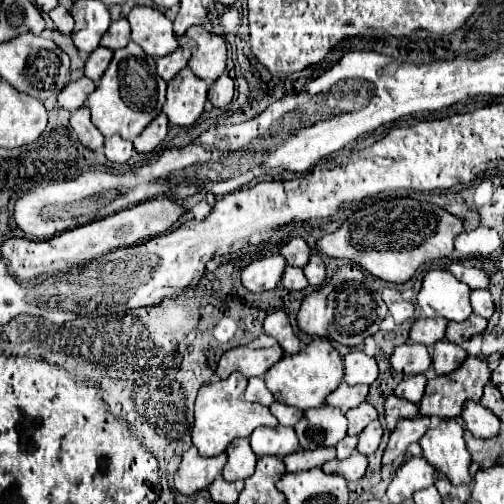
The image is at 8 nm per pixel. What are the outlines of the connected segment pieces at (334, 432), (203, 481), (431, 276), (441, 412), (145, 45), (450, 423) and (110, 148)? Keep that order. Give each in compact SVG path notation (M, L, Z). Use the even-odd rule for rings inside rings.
M320 406L306 410L304 418L294 426L300 448L316 450L322 446L336 446L346 436L346 416L340 408Z
M192 446L182 456L182 462L174 474L174 486L184 496L196 494L206 486L210 486L216 476L220 476L224 464L226 464L226 454L204 458Z
M430 270L418 292L418 306L426 318L442 316L446 320L464 322L468 314L472 314L470 288L448 270Z
M468 356L460 364L460 368L454 370L452 374L448 374L448 376L436 376L436 378L428 380L424 398L420 402L420 414L422 416L438 416L438 418L456 418L456 416L460 416L462 404L466 400L478 402L482 398L482 388L486 386L488 380L490 380L488 362L484 358L478 358L478 356Z
M134 6L128 14L132 40L152 58L160 58L178 50L172 22L158 10L148 6Z
M440 420L436 428L428 428L428 432L420 438L420 446L424 458L454 484L470 484L472 476L468 472L470 452L466 450L466 442L462 438L462 426L456 420Z
M120 136L106 138L106 142L104 142L104 154L106 154L106 158L108 158L110 162L114 162L114 164L124 164L124 162L128 162L130 156L132 156L132 152L134 152L132 142L130 142L130 140L124 140L124 138L120 138Z

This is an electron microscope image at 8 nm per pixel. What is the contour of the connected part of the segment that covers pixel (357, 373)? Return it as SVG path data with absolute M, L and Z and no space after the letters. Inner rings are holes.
M352 350L350 354L344 356L344 370L346 370L344 380L350 386L356 386L356 384L370 386L378 376L376 360L372 356L366 356L360 350Z

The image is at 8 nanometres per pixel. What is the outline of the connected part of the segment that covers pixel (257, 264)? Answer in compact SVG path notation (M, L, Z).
M280 254L252 260L250 266L244 266L242 272L240 272L242 284L250 292L274 290L280 284L284 268L286 268L286 260Z

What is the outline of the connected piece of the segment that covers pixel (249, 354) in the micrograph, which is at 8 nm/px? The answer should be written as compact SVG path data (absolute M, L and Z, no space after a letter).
M274 344L272 348L262 348L254 350L248 346L232 348L222 354L216 366L216 374L220 378L228 378L232 372L240 372L244 378L254 378L254 376L264 376L266 370L272 368L274 362L282 358L282 348Z

